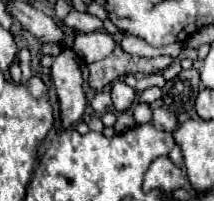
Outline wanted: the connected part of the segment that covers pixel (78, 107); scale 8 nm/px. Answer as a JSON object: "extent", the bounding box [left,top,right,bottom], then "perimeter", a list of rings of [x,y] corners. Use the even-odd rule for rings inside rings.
{"extent":[51,48,85,130],"perimeter":[[[65,48],[51,66],[51,80],[55,84],[61,108],[61,130],[67,130],[75,122],[81,120],[85,112],[85,92],[81,88],[81,60],[71,50]]]}

